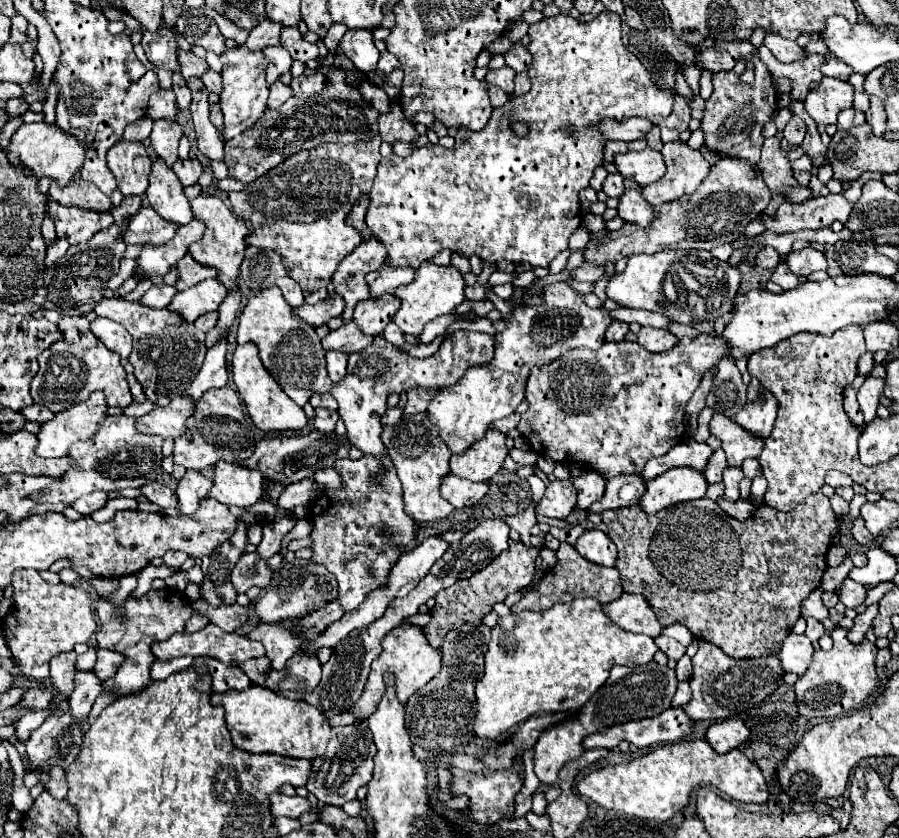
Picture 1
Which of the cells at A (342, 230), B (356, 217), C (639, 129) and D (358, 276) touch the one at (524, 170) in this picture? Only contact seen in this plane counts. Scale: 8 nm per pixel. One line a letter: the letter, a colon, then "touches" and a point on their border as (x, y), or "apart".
A: touches (375, 175)
B: touches (365, 215)
C: touches (622, 121)
D: touches (382, 243)

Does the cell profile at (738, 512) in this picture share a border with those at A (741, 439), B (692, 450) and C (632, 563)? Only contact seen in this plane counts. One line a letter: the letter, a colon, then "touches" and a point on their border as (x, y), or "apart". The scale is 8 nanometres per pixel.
A: apart
B: apart
C: touches (754, 512)

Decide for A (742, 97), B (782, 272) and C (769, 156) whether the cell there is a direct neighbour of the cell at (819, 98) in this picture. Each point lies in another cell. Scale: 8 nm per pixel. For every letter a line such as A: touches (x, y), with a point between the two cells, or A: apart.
A: apart
B: apart
C: apart

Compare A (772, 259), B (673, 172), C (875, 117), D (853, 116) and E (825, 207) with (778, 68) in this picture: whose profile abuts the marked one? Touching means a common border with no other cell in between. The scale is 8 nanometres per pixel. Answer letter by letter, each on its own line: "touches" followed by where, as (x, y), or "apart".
A: apart
B: apart
C: apart
D: apart
E: apart

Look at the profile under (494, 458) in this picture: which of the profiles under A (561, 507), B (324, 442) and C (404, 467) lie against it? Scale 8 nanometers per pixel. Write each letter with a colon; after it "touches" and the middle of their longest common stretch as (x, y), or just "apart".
A: apart
B: apart
C: touches (449, 465)

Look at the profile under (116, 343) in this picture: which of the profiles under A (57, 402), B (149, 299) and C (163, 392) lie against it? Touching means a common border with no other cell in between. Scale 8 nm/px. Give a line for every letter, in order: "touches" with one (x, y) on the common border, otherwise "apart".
A: touches (102, 342)
B: apart
C: touches (124, 327)

